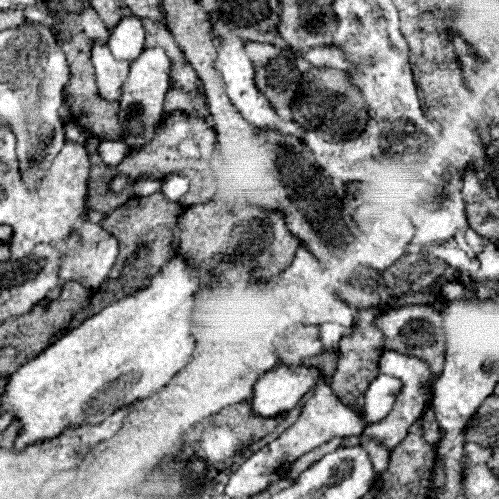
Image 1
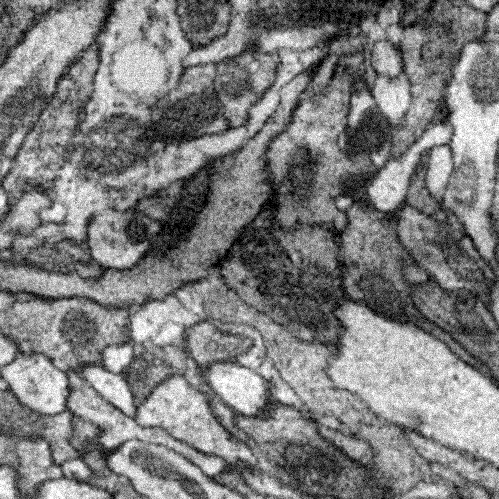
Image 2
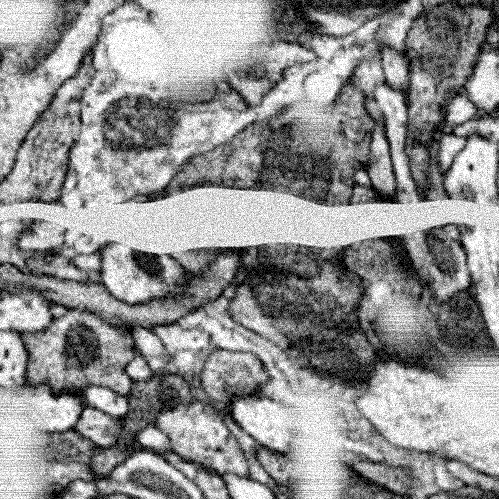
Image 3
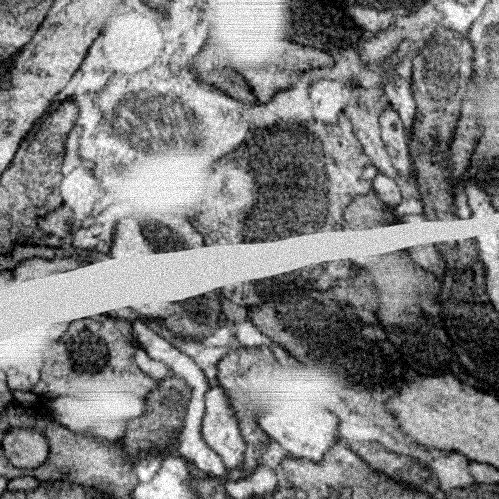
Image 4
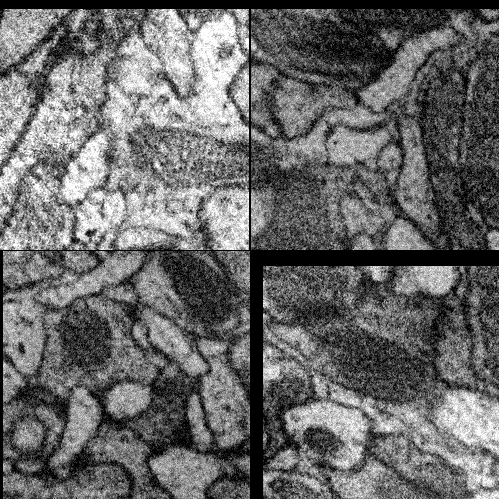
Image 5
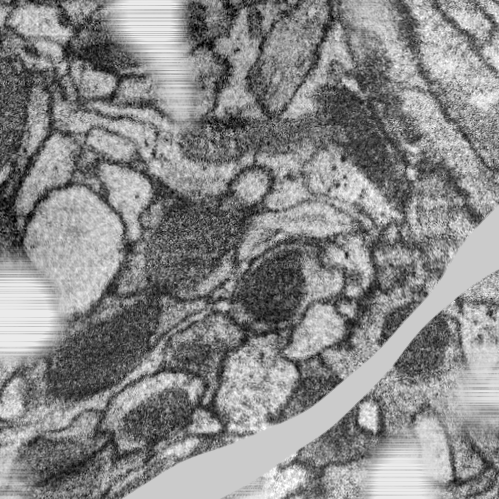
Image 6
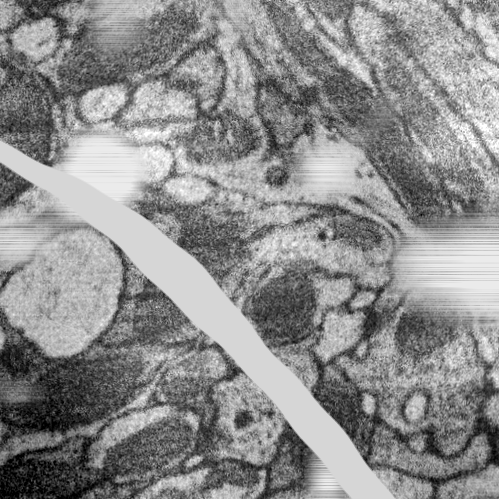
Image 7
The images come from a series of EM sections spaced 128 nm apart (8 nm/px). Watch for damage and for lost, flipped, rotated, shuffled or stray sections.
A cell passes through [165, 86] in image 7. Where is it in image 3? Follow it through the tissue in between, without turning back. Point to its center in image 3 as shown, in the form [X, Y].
[253, 69]

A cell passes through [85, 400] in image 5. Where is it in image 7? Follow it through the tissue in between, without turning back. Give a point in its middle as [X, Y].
[419, 444]

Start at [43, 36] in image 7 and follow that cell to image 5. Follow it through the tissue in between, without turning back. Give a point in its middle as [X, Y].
[393, 84]

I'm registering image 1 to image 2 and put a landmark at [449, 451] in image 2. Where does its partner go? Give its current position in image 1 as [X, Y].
[55, 445]

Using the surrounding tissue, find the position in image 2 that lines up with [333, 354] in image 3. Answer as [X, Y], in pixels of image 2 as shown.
[333, 331]

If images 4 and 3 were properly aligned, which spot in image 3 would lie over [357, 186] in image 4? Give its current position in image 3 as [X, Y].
[360, 183]

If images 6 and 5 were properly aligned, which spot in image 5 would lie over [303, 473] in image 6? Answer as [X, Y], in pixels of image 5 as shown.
[206, 463]

